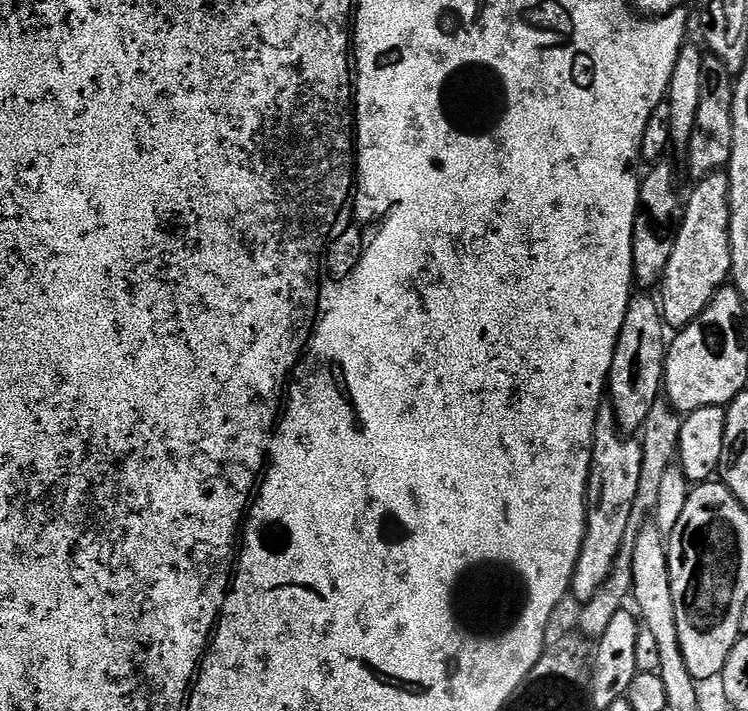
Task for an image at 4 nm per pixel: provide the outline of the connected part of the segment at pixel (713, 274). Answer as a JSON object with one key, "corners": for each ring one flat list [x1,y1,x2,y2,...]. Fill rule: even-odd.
{"corners":[[721,170,697,181,694,187,682,212,684,221,680,224,680,233,674,236,672,253,662,271,662,311,665,325,672,330,683,330,693,324,717,292,729,283,732,274,730,175]]}

